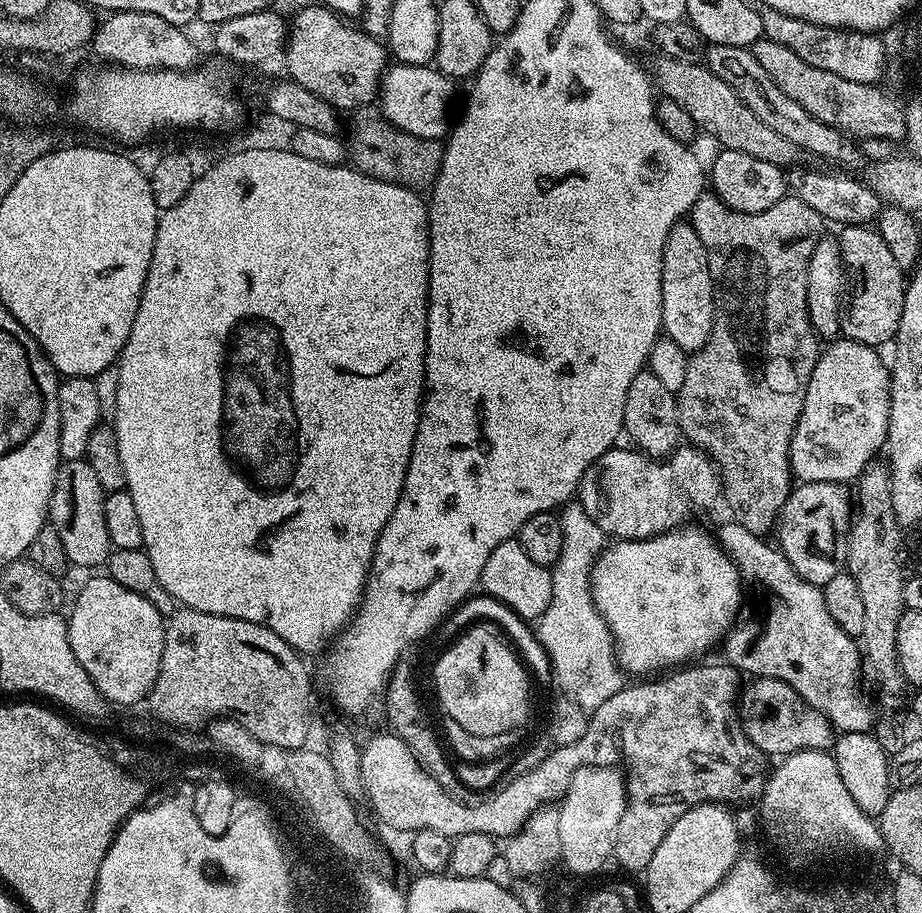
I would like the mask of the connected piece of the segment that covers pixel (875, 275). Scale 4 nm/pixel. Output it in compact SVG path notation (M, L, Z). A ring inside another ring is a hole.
M849 224L838 232L846 277L846 299L840 309L840 330L847 339L873 346L895 341L898 318L902 318L902 298L906 274L894 262L886 242L875 227Z

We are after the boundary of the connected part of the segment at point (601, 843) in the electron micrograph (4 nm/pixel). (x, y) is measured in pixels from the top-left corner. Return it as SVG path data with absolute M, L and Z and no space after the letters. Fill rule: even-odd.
M580 767L560 800L561 863L574 874L598 871L613 855L616 830L627 804L627 781L617 767Z

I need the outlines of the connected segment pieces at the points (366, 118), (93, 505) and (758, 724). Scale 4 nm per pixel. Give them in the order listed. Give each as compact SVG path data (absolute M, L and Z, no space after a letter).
M375 103L359 105L351 116L352 125L346 135L346 156L351 167L366 173L370 178L413 190L424 190L436 183L436 175L440 173L440 163L444 157L440 140L418 138L396 128Z
M66 460L61 463L54 478L54 490L48 503L48 520L58 530L58 538L62 538L62 550L66 554L68 564L77 564L80 568L96 568L107 565L108 555L112 553L110 533L106 531L106 510L104 509L105 491L94 470L90 470L87 460Z
M762 676L751 681L752 688L745 687L738 711L742 717L744 732L769 758L783 758L791 752L802 750L828 750L834 744L834 729L823 712L810 706L789 684L778 678Z

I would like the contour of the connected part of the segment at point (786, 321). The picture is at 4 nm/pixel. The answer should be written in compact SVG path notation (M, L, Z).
M705 194L694 202L690 213L690 223L692 229L698 234L698 238L702 238L702 246L708 249L708 269L714 294L714 310L712 311L714 322L708 341L700 347L700 351L689 355L686 378L683 379L682 386L676 392L680 434L689 445L697 446L715 461L720 473L722 500L723 503L728 503L728 508L732 511L731 519L737 524L746 526L746 530L763 537L775 529L780 510L794 487L794 477L790 466L790 438L794 434L798 414L802 414L804 409L804 391L808 385L808 379L822 351L821 341L810 326L808 317L806 266L810 266L810 254L814 254L814 246L820 241L821 236L825 235L826 221L822 216L819 220L760 220L760 213L736 212L730 206L723 204L715 194Z

